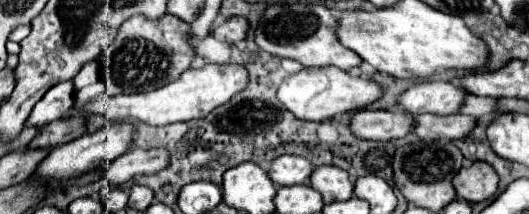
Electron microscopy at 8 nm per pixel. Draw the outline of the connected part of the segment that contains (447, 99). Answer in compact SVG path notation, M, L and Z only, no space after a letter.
M428 81L410 87L398 97L398 103L410 115L434 113L434 115L452 115L458 113L468 91L444 81Z

